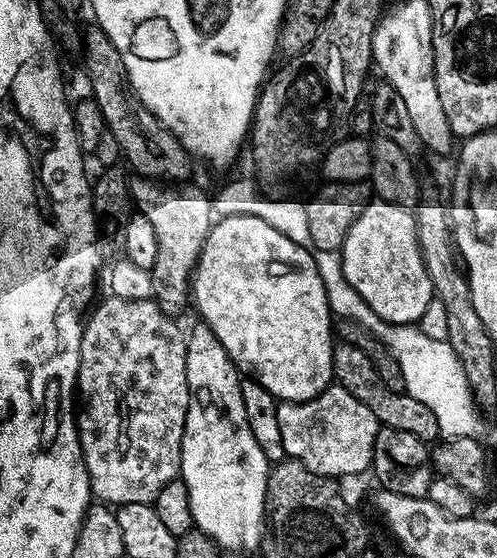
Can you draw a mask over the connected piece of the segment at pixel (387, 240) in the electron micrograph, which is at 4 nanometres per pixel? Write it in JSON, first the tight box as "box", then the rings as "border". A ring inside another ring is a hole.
{"box":[339,200,435,325],"border":[[[370,200],[369,206],[351,223],[339,250],[343,275],[361,298],[390,325],[411,325],[435,299],[433,284],[423,267],[417,242],[417,218],[394,201]]]}

